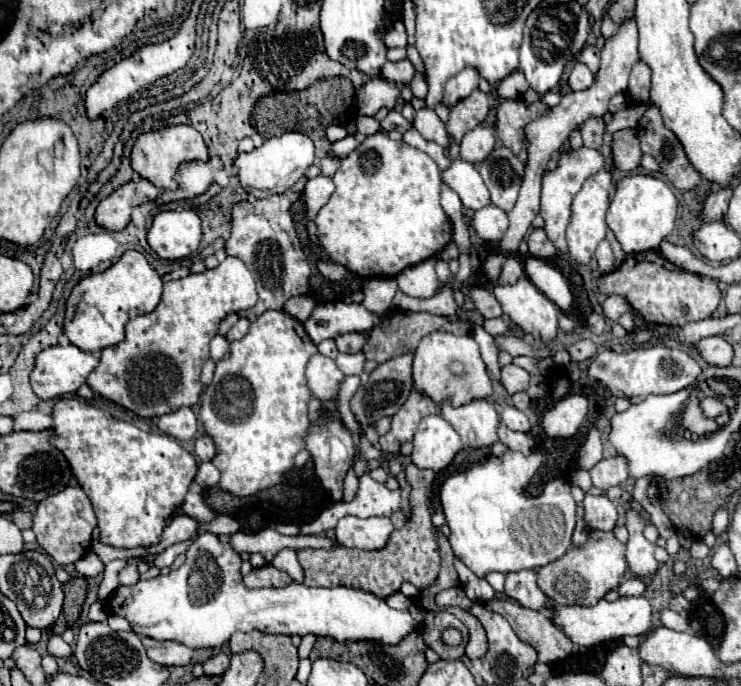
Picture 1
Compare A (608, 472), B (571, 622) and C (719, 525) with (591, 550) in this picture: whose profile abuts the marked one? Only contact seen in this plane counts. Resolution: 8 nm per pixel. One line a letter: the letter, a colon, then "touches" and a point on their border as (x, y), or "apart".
A: apart
B: touches (579, 604)
C: apart

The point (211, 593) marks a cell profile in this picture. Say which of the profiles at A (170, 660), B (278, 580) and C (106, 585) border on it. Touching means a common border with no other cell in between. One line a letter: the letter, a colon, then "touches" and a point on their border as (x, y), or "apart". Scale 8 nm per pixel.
A: touches (169, 640)
B: touches (263, 587)
C: touches (112, 592)

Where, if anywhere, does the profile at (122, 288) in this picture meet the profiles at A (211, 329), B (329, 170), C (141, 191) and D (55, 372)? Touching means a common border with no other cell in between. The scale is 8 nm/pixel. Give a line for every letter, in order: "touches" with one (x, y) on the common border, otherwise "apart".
A: touches (133, 318)
B: apart
C: apart
D: touches (82, 349)

